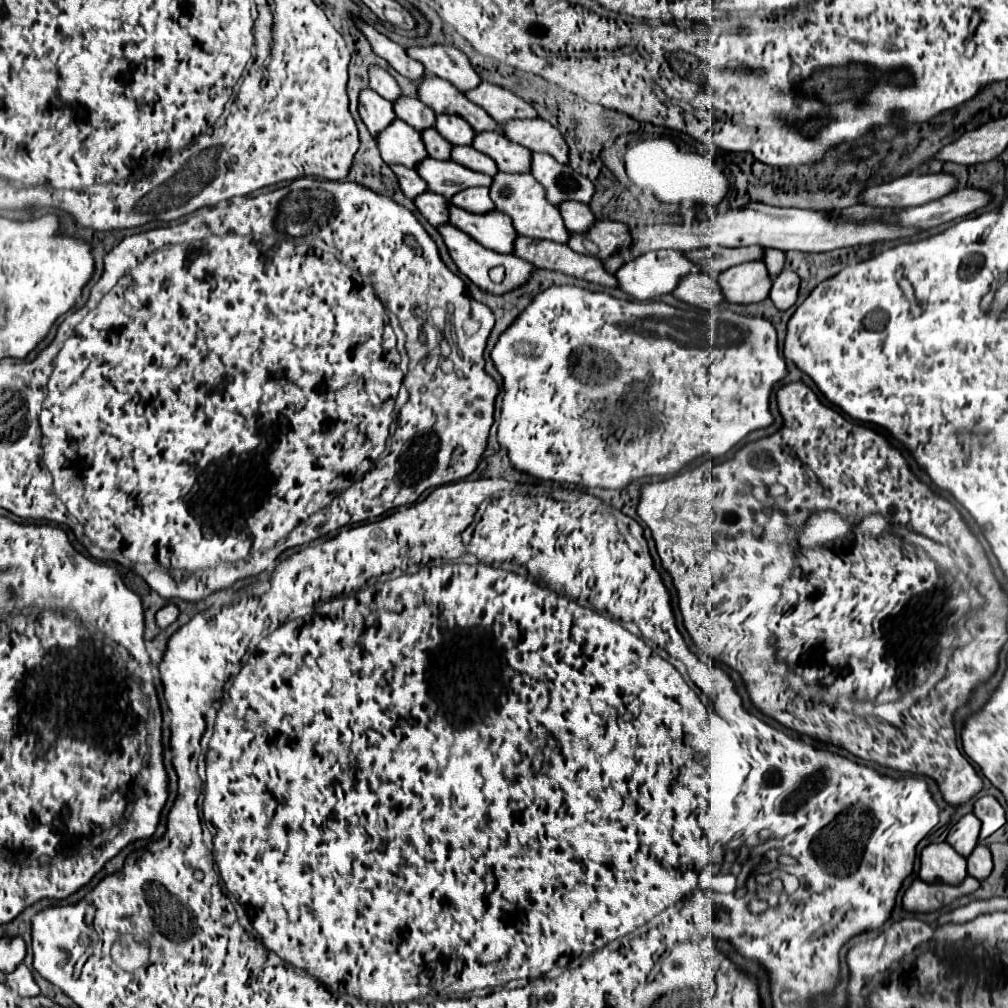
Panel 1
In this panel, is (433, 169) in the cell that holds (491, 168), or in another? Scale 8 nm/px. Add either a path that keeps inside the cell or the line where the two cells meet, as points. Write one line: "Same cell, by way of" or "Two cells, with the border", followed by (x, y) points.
Two cells, with the border (451, 159), (466, 168), (470, 168), (470, 170), (474, 170), (474, 172), (481, 172), (493, 177)

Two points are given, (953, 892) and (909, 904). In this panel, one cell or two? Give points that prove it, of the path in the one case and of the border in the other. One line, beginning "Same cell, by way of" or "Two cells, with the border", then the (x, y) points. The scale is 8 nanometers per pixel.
Same cell, by way of (912, 899)

